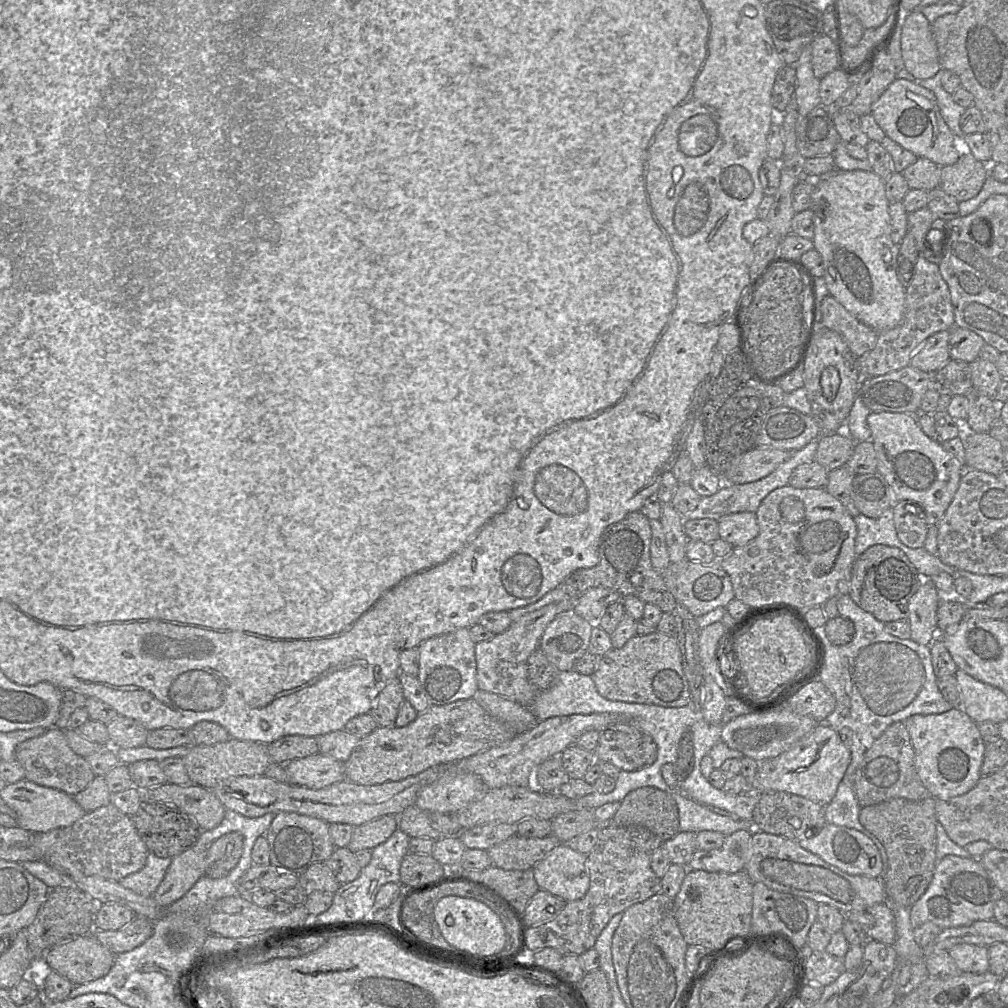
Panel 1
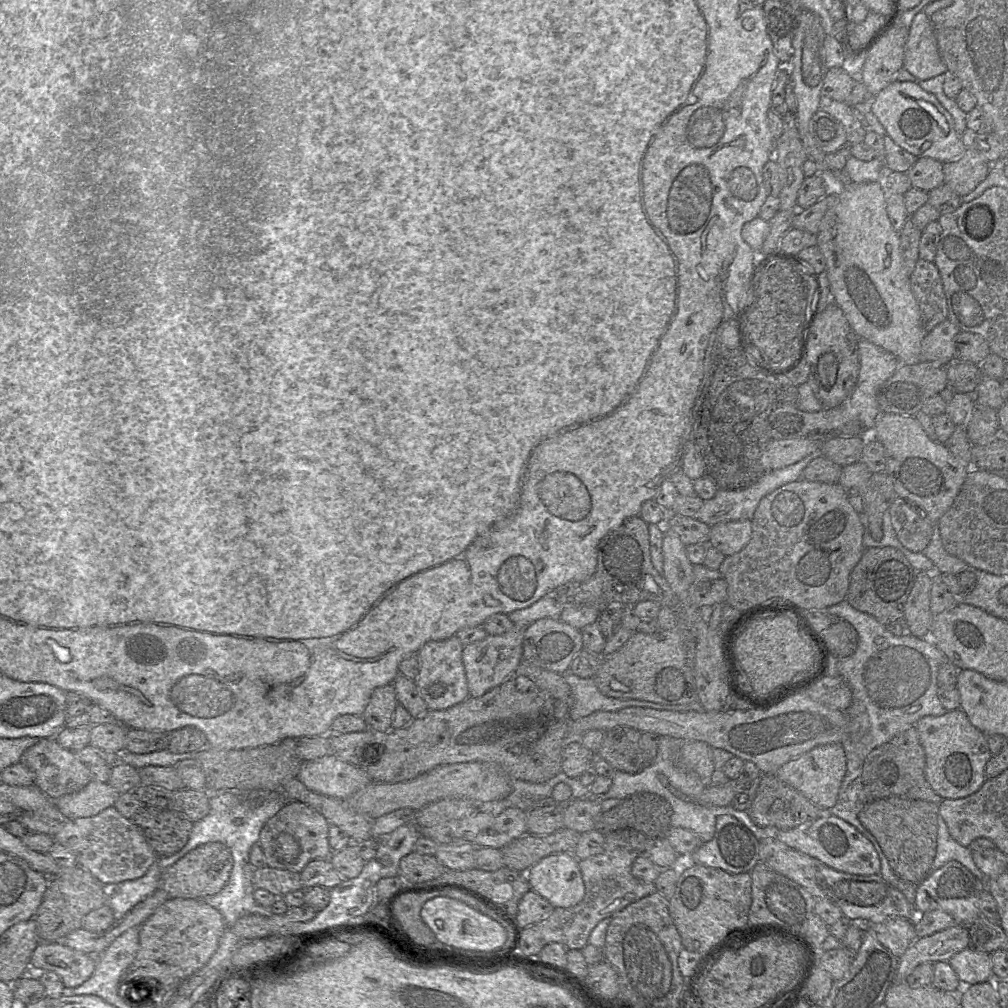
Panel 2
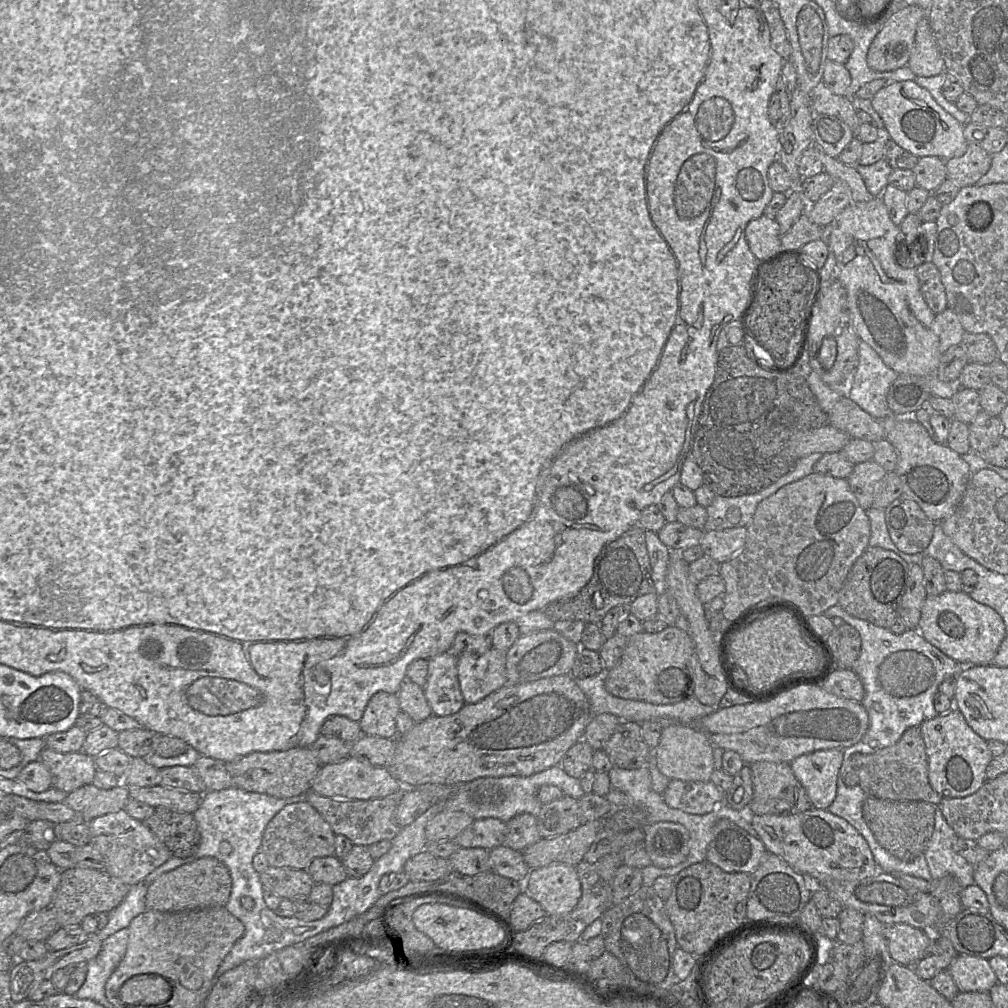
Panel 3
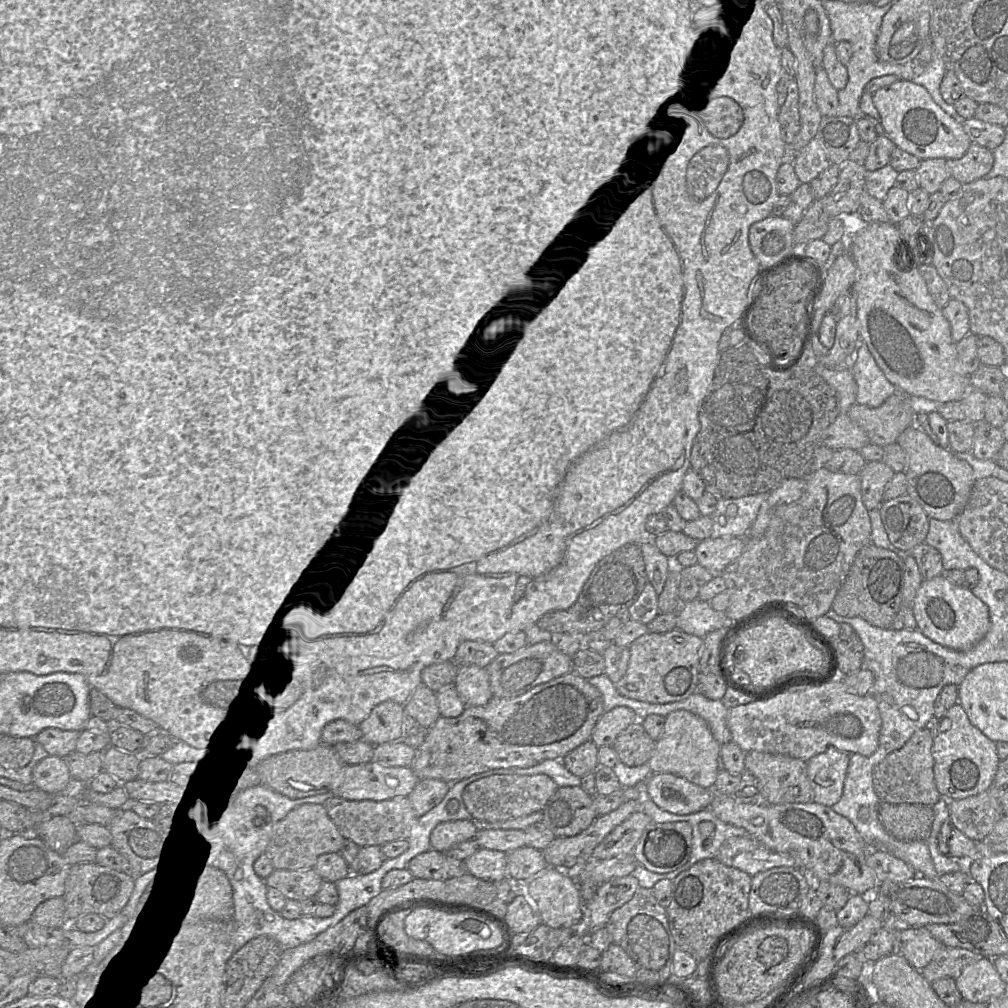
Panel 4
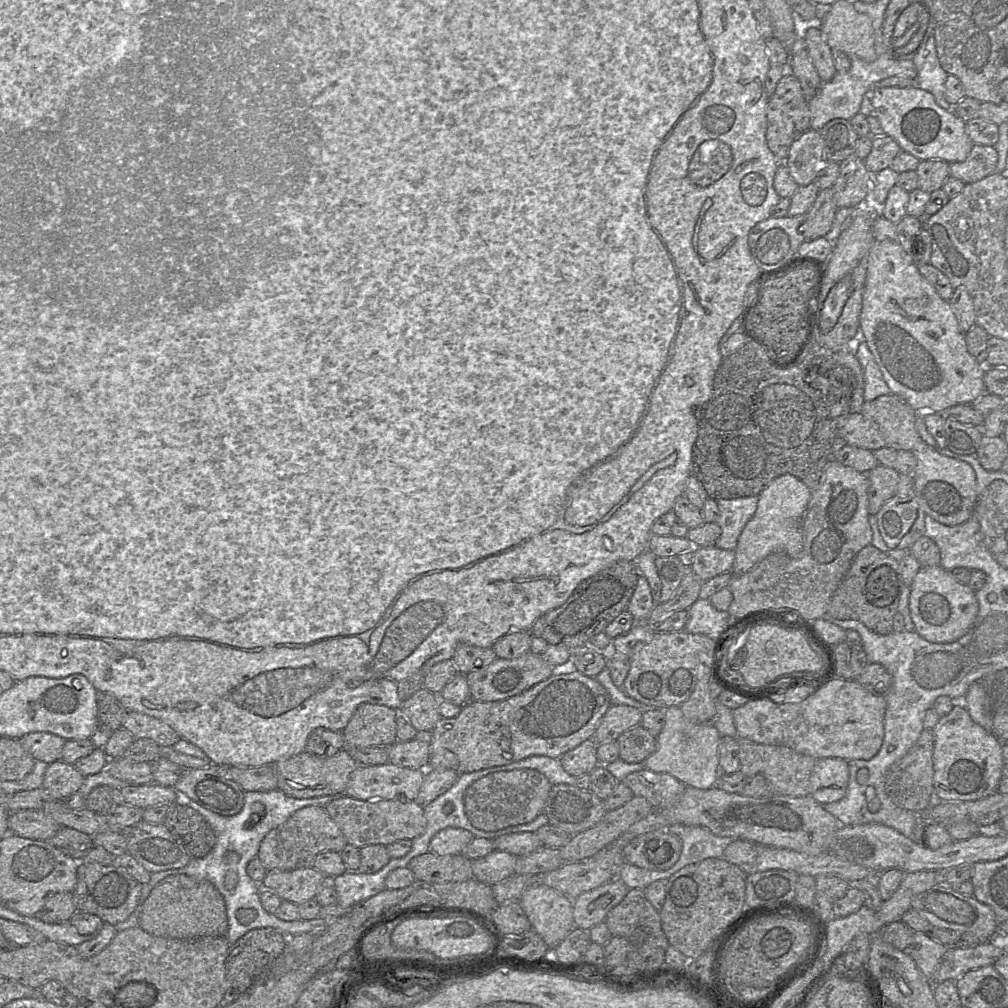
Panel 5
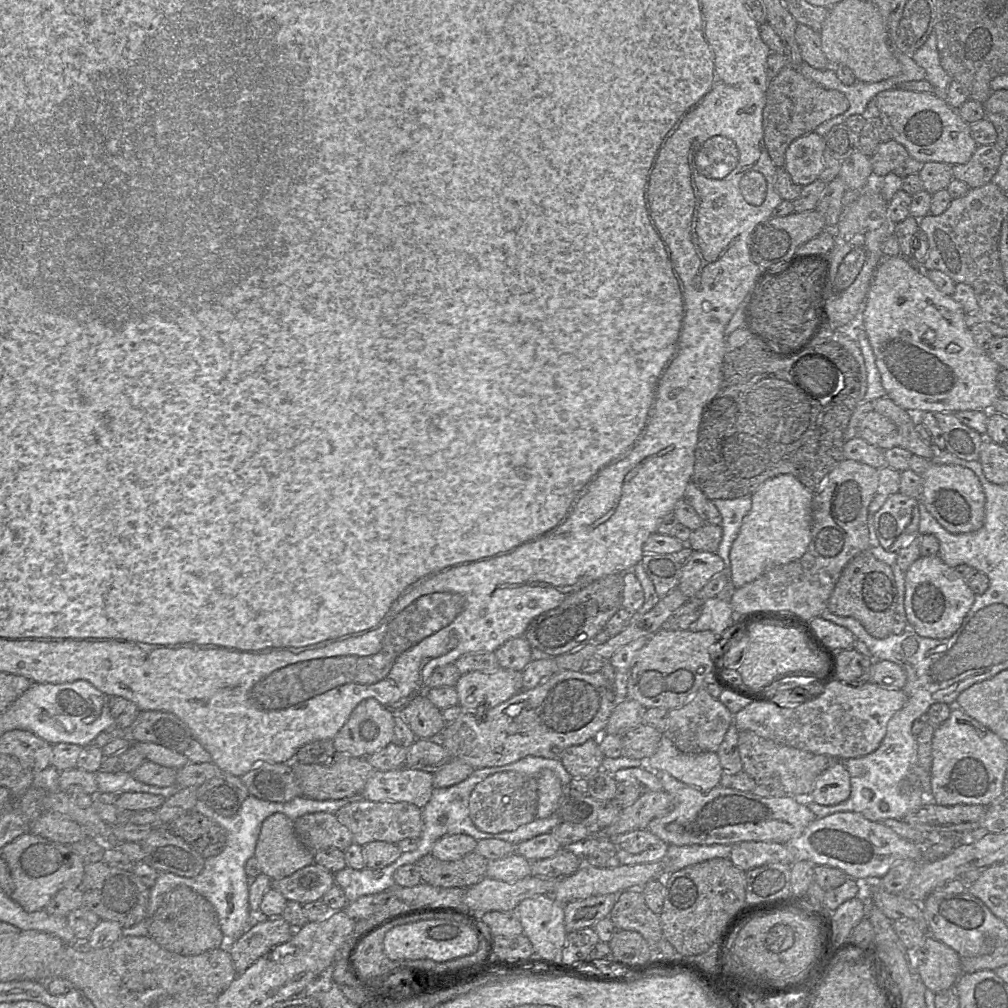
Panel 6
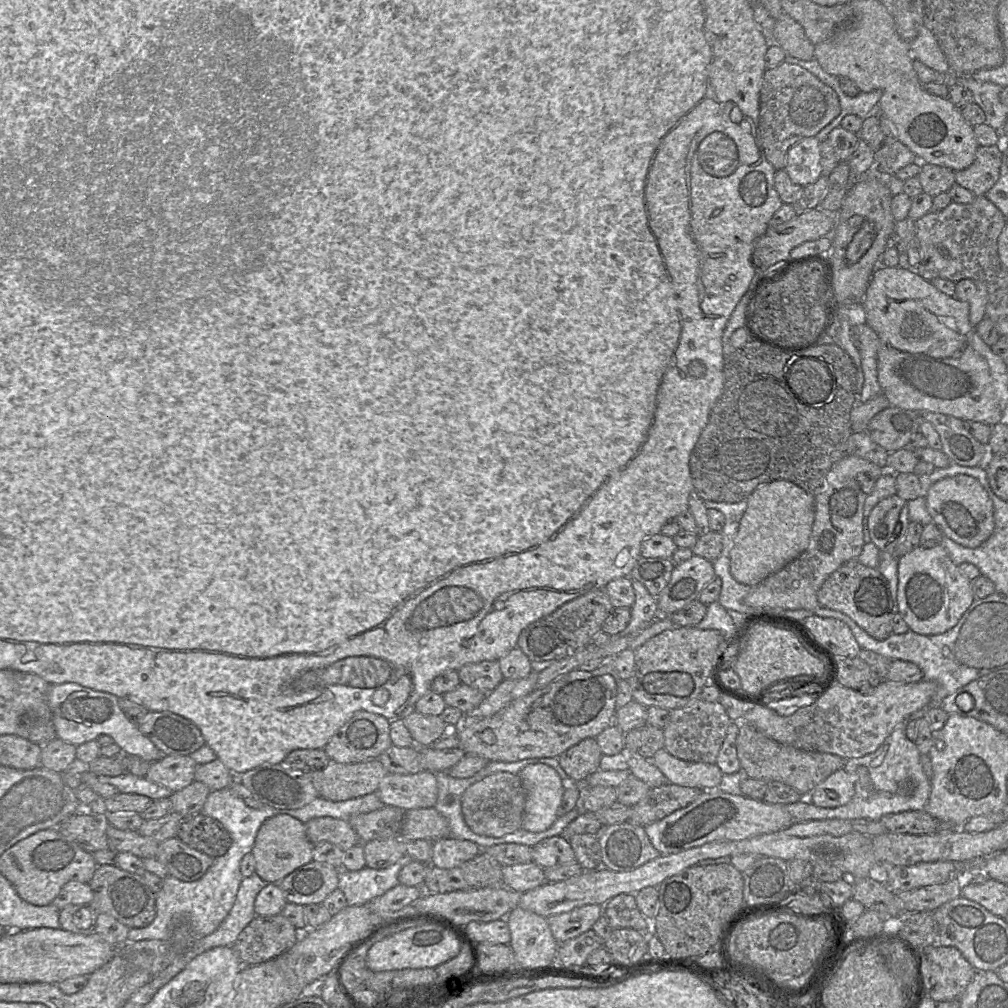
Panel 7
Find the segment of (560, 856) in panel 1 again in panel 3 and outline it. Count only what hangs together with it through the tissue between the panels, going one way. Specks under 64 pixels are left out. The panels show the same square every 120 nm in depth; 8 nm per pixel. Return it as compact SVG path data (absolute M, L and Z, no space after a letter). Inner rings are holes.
M551 863L530 870L524 891L542 907L546 916L559 916L576 907L581 884L575 866Z

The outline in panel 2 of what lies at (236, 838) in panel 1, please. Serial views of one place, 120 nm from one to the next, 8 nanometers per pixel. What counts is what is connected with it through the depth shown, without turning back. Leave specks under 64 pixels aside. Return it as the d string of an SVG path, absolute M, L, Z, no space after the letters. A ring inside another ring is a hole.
M220 842L206 843L191 851L174 865L162 870L159 888L164 889L170 899L203 899L206 896L217 894L224 888L231 876L232 869L233 857L230 849Z

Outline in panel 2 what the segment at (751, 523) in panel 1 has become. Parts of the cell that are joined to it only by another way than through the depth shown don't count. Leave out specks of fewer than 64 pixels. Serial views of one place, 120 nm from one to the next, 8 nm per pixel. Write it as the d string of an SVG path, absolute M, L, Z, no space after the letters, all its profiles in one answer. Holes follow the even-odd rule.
M750 520L721 522L710 528L708 546L720 551L725 557L741 551L750 541Z

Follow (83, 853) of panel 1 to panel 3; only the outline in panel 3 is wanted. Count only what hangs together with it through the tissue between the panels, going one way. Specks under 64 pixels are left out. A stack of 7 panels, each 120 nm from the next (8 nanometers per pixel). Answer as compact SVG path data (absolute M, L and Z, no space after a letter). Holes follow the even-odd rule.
M125 809L105 814L87 822L90 842L103 856L105 869L132 886L141 881L154 869L172 857L167 847L142 822L131 817Z

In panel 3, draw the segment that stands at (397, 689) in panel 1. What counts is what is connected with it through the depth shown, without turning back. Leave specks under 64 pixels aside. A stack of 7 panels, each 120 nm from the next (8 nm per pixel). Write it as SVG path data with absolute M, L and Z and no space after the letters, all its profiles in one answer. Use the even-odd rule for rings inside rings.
M387 692L374 694L359 721L362 735L396 739L397 715L400 711L397 694Z

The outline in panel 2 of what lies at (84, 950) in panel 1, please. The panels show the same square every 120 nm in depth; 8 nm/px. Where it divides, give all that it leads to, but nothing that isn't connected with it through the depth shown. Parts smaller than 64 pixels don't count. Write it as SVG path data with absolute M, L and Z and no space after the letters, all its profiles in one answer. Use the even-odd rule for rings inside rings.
M40 942L32 953L30 967L36 972L53 971L59 975L65 988L75 988L93 974L96 956L61 942Z

